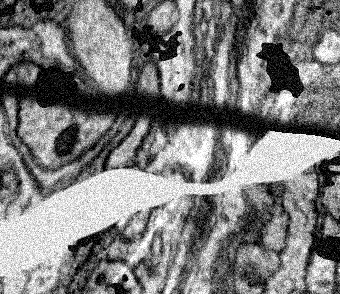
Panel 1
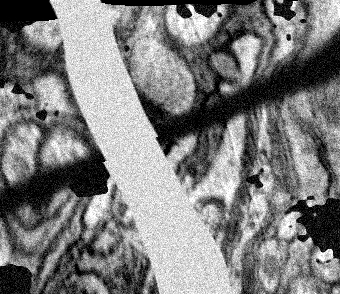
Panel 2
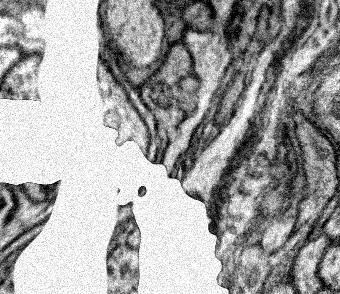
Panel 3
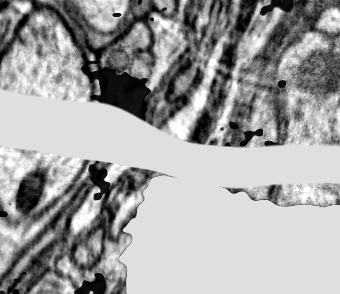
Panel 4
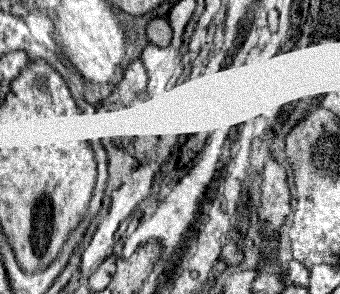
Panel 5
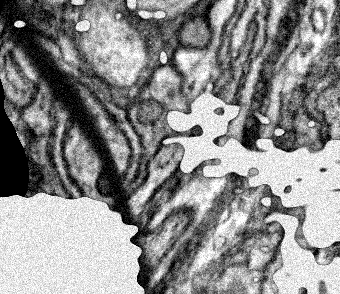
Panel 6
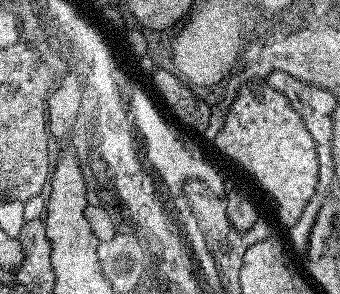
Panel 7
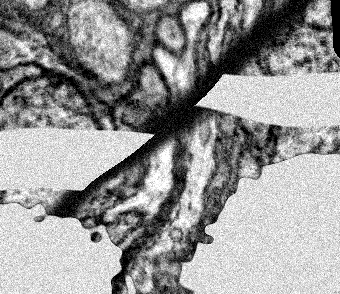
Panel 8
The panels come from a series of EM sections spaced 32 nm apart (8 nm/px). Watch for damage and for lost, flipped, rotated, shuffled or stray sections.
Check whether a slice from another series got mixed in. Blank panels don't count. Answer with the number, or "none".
none

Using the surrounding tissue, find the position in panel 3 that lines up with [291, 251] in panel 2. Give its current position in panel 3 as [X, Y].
[273, 262]

